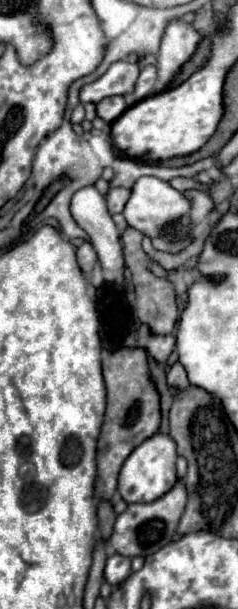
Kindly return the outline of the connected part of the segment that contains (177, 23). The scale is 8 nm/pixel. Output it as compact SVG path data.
M182 18L170 20L158 54L158 80L162 82L162 88L168 86L168 82L178 74L180 66L194 54L200 40L202 36L192 24L184 22Z

